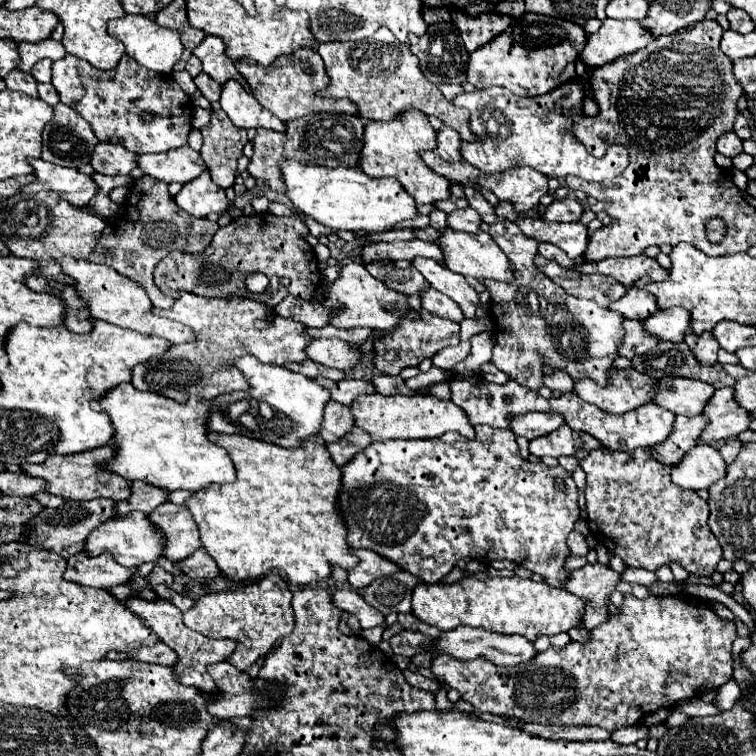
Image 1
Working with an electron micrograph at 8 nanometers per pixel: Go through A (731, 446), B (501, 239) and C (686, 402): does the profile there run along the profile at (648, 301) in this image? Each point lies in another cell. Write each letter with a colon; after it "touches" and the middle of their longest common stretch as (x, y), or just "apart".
A: apart
B: touches (618, 312)
C: apart

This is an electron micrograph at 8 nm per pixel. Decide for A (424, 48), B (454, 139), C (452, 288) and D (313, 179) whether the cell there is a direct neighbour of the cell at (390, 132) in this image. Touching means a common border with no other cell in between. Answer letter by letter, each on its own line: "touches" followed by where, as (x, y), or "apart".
A: apart
B: touches (436, 140)
C: apart
D: touches (394, 178)

